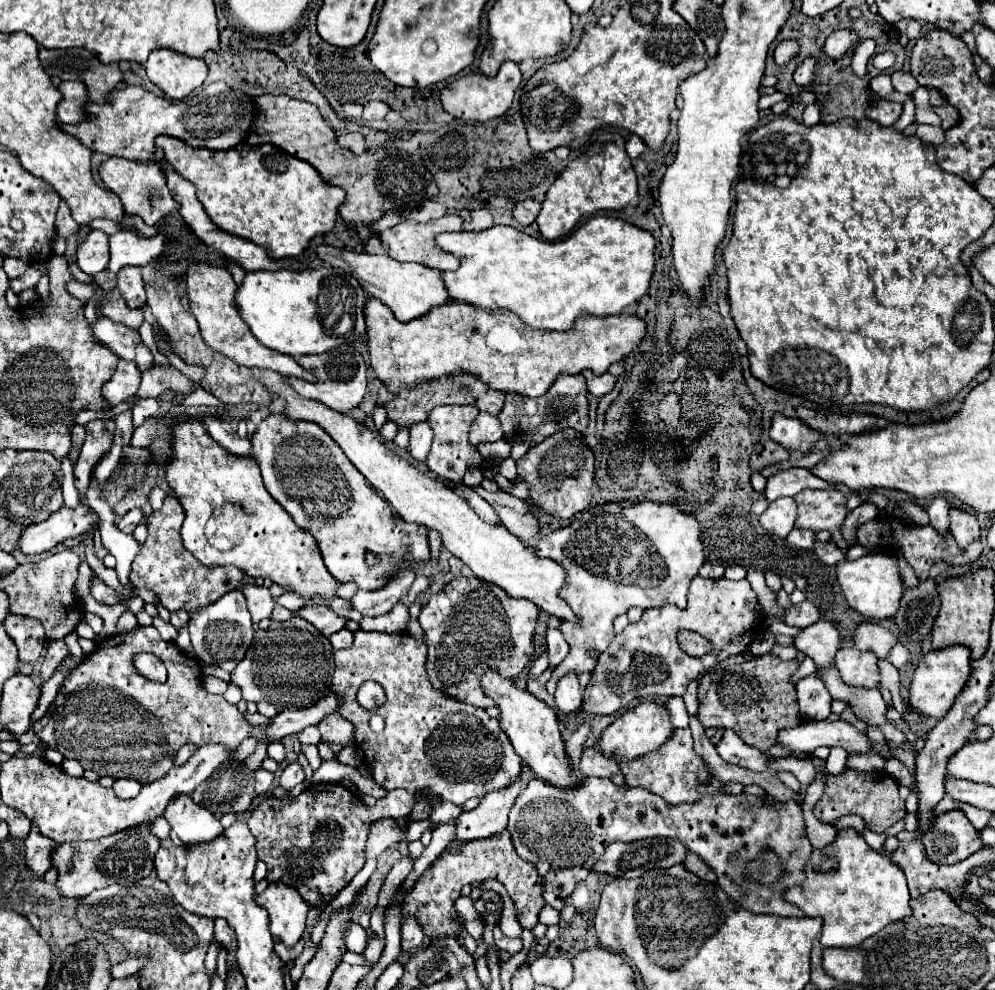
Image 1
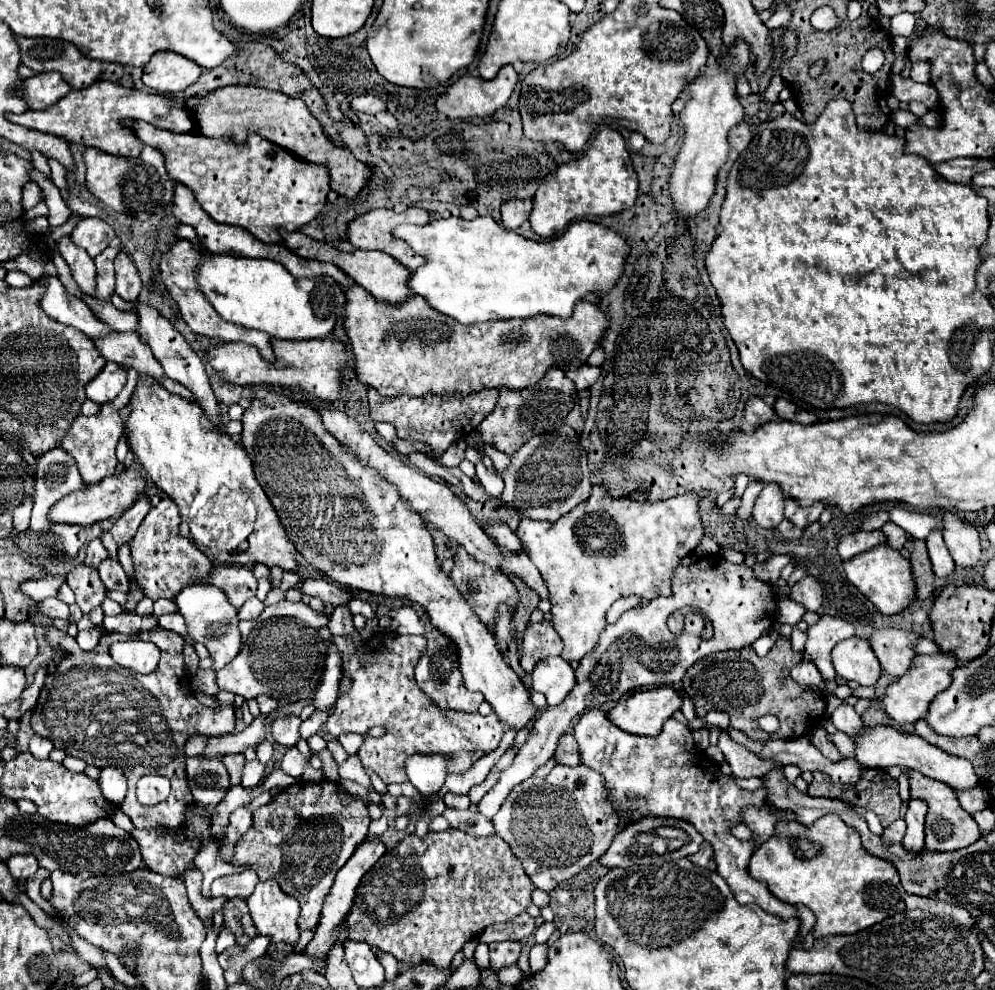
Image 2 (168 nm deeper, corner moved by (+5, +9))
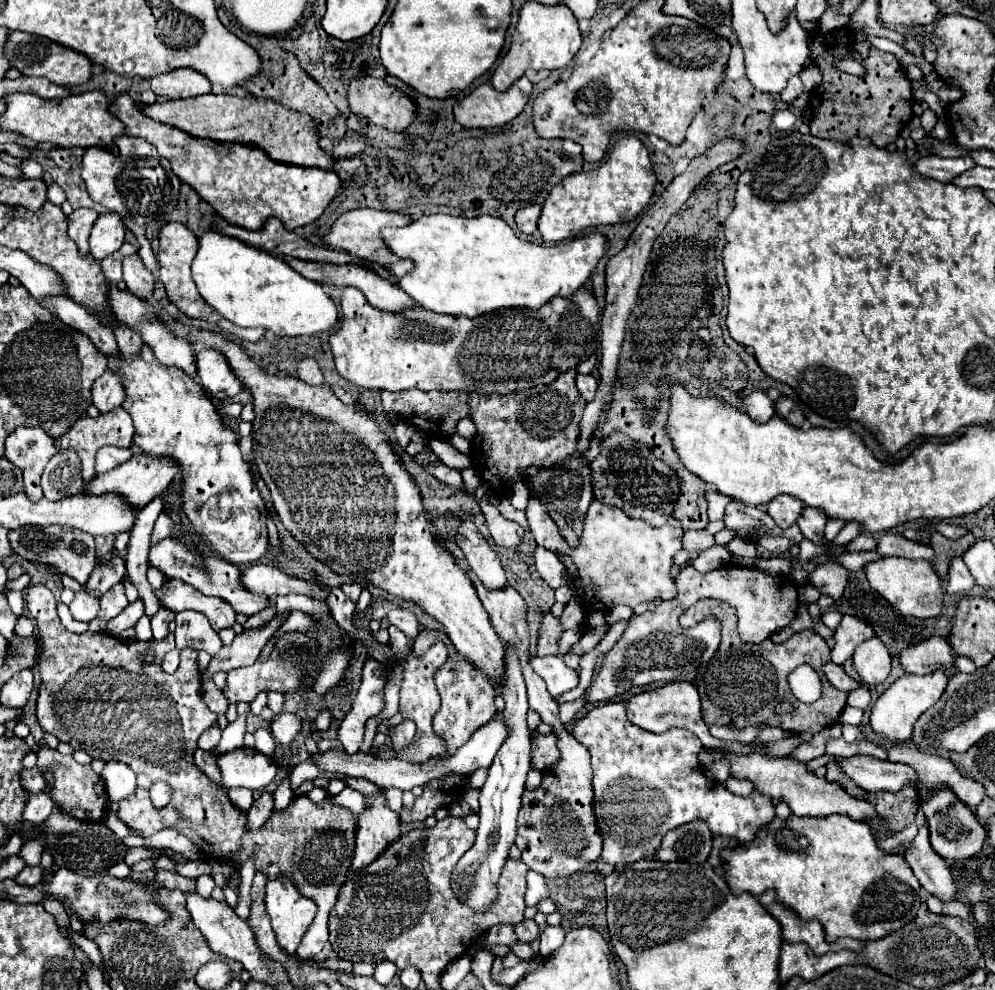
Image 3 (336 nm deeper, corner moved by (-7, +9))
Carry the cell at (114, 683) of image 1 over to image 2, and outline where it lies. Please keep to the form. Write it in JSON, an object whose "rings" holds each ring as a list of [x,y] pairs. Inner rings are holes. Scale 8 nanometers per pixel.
{"rings":[[[55,627],[45,629],[45,639],[51,649],[63,649],[67,655],[55,665],[55,671],[45,677],[41,695],[31,715],[33,731],[49,739],[57,749],[63,749],[67,755],[79,757],[85,763],[131,765],[125,767],[129,791],[119,809],[137,829],[181,827],[185,823],[187,807],[193,805],[183,763],[183,747],[187,737],[193,733],[225,735],[235,727],[235,713],[231,705],[221,705],[219,711],[213,711],[211,707],[201,705],[193,695],[189,678],[185,675],[183,637],[165,629],[139,635],[139,639],[155,643],[161,651],[159,667],[149,675],[121,669],[121,665],[109,657],[109,647],[115,641],[133,639],[129,635],[105,635],[91,651],[81,651],[73,637]],[[141,767],[147,767],[149,773],[171,779],[171,795],[165,803],[155,807],[143,807],[137,803],[133,781],[143,775]]]}

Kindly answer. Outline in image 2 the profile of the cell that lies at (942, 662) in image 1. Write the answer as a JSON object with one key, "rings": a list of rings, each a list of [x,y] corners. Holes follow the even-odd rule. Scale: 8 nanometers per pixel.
{"rings":[[[939,651],[937,655],[917,655],[913,659],[911,669],[903,677],[893,681],[887,687],[885,695],[881,697],[881,705],[883,705],[883,711],[887,713],[887,717],[891,717],[899,725],[911,725],[917,719],[921,719],[925,715],[925,709],[929,709],[929,701],[933,701],[933,697],[937,693],[941,693],[949,687],[949,677],[955,667],[957,667],[957,659],[953,659],[951,653]]]}

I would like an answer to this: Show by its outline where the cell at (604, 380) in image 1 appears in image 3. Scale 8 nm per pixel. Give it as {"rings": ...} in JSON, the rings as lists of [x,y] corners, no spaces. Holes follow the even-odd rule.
{"rings":[[[577,373],[577,389],[585,401],[591,401],[595,397],[595,391],[597,391],[597,377]]]}

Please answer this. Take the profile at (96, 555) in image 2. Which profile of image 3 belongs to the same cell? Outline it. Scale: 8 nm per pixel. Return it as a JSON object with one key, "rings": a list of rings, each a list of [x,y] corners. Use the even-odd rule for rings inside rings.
{"rings":[[[117,555],[113,561],[109,561],[109,565],[97,565],[85,589],[89,589],[91,595],[101,597],[107,589],[111,589],[117,581],[121,581],[123,575],[125,575],[125,561],[123,557]]]}

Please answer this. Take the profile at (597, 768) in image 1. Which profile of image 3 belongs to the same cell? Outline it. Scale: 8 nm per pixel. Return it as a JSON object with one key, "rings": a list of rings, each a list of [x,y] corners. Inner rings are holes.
{"rings":[[[531,731],[531,739],[537,741],[537,749],[531,751],[531,767],[533,769],[549,769],[549,765],[555,765],[561,755],[557,749],[557,735],[537,735],[537,731]]]}

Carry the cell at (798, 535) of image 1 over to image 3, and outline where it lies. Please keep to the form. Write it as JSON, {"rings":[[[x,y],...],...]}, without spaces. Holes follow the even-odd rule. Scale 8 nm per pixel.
{"rings":[[[731,501],[727,505],[725,527],[735,529],[737,537],[751,539],[755,545],[761,545],[775,555],[789,551],[793,545],[799,545],[805,539],[797,525],[781,529],[773,523],[769,513],[763,513],[753,505],[741,505],[741,501]]]}

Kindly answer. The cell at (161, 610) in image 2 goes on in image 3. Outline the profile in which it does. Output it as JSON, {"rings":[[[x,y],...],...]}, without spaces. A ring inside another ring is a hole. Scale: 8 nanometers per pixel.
{"rings":[[[161,607],[153,617],[151,617],[151,625],[153,625],[153,637],[155,639],[163,639],[167,635],[167,625],[175,619],[175,613],[167,607]]]}

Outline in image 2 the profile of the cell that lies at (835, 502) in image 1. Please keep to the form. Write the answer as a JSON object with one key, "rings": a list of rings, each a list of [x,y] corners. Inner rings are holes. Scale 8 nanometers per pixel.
{"rings":[[[785,501],[785,517],[801,529],[815,523],[819,519],[821,511],[823,511],[821,505],[813,505],[813,509],[797,509],[797,505],[793,505],[793,501]]]}

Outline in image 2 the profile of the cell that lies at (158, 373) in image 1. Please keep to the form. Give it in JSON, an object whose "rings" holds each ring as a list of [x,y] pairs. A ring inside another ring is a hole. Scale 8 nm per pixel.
{"rings":[[[107,333],[93,341],[97,345],[97,351],[113,363],[119,365],[131,365],[139,371],[139,375],[151,375],[151,377],[163,377],[163,369],[159,361],[153,357],[151,349],[147,345],[141,345],[141,339],[137,339],[137,333]]]}

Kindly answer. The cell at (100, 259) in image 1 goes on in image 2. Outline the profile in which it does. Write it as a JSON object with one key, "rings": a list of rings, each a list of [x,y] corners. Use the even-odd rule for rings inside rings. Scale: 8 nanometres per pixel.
{"rings":[[[81,219],[73,229],[71,239],[75,245],[83,247],[89,257],[97,257],[103,249],[111,245],[111,241],[115,239],[115,231],[103,219]]]}

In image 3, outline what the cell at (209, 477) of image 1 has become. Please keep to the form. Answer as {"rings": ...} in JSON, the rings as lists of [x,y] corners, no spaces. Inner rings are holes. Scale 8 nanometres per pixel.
{"rings":[[[147,345],[143,347],[143,353],[135,357],[133,363],[121,359],[115,365],[115,369],[119,371],[123,387],[127,391],[123,409],[133,417],[135,445],[141,449],[141,453],[147,453],[151,457],[171,457],[181,469],[183,513],[187,515],[191,525],[201,523],[201,527],[197,529],[199,535],[203,537],[203,541],[205,539],[209,541],[209,549],[213,553],[219,553],[221,559],[235,565],[247,565],[259,561],[269,549],[269,535],[267,535],[269,511],[257,489],[253,467],[243,459],[239,451],[237,435],[223,423],[211,397],[201,389],[199,383],[189,379],[183,371],[161,365],[161,361],[157,361],[157,357]]]}

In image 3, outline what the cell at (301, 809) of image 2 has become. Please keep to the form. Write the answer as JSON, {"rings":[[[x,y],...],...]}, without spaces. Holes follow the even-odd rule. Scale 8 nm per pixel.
{"rings":[[[327,799],[319,805],[313,803],[311,815],[301,815],[299,811],[291,809],[293,807],[285,811],[273,811],[269,821],[261,829],[247,831],[243,835],[235,867],[243,867],[243,863],[253,857],[255,869],[265,873],[267,879],[287,875],[303,897],[309,897],[317,903],[319,911],[297,949],[297,957],[309,959],[317,955],[329,939],[327,921],[333,905],[337,903],[337,893],[341,891],[341,885],[345,883],[347,871],[351,867],[357,835],[357,817],[349,809],[333,805]]]}

